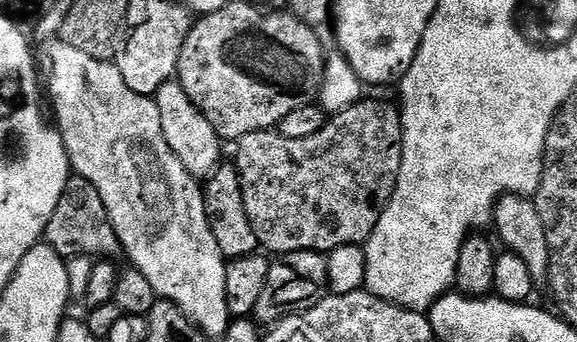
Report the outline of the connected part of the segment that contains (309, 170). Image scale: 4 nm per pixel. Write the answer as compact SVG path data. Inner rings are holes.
M364 99L354 102L345 111L331 116L318 133L310 137L286 137L280 134L279 130L259 131L258 133L246 133L235 144L236 156L234 162L240 174L240 184L242 185L242 201L246 201L246 217L250 217L250 225L254 225L254 233L258 237L260 247L265 252L279 257L286 253L295 251L319 251L327 253L338 249L342 245L363 245L368 242L386 205L392 199L392 194L398 181L398 173L402 169L402 145L404 144L404 120L402 111L395 102L379 103L376 99Z

